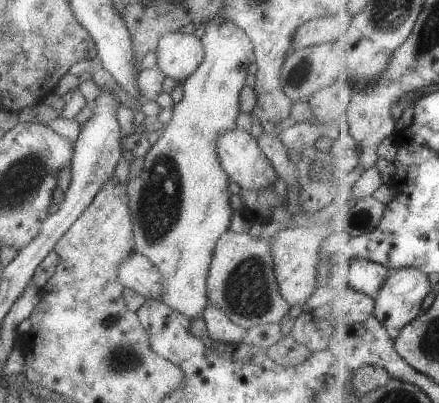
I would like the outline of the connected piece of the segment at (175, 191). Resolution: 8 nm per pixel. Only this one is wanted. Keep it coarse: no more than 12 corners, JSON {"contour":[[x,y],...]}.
{"contour":[[215,16],[202,63],[124,185],[156,300],[207,307],[233,212],[216,137],[255,61]]}

